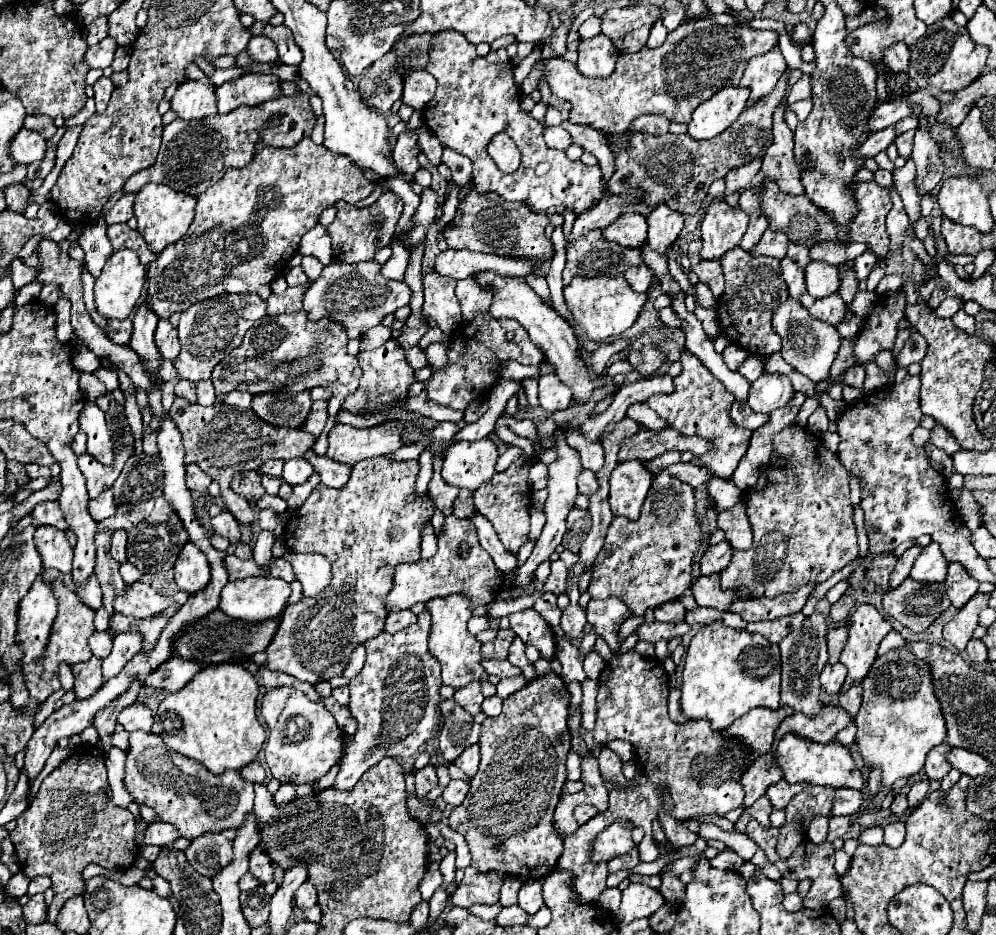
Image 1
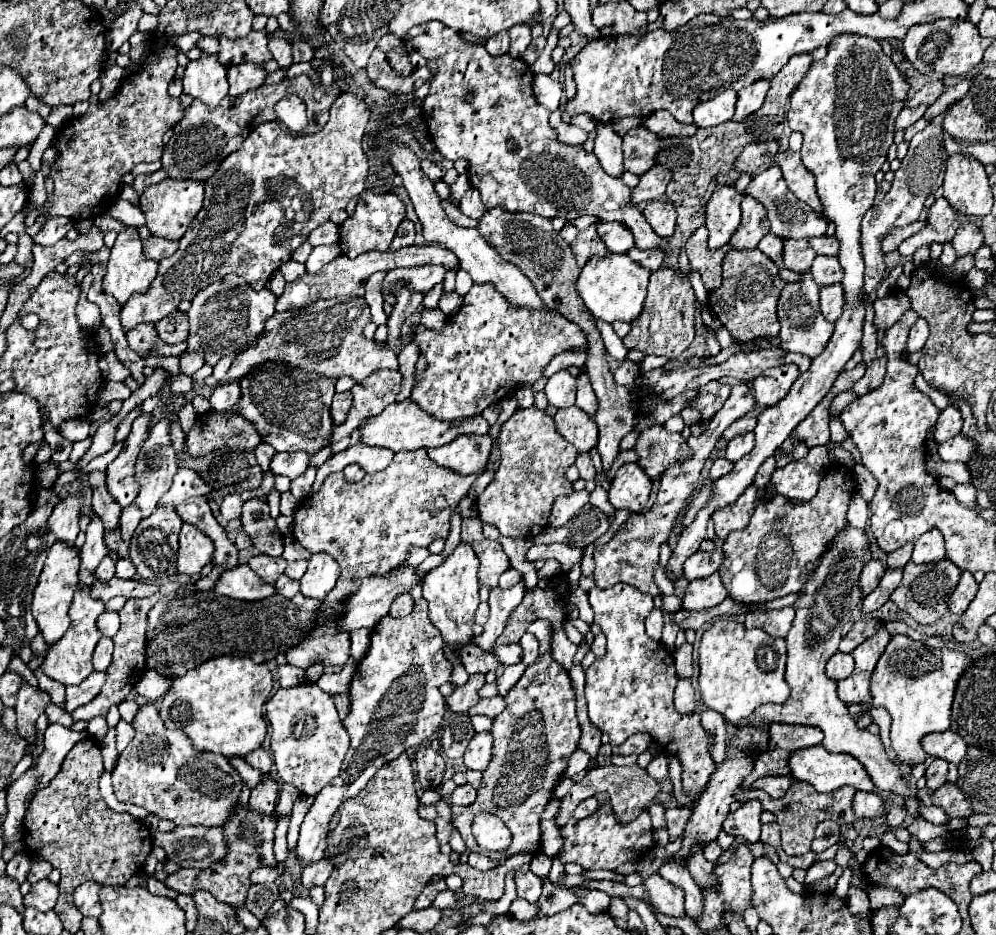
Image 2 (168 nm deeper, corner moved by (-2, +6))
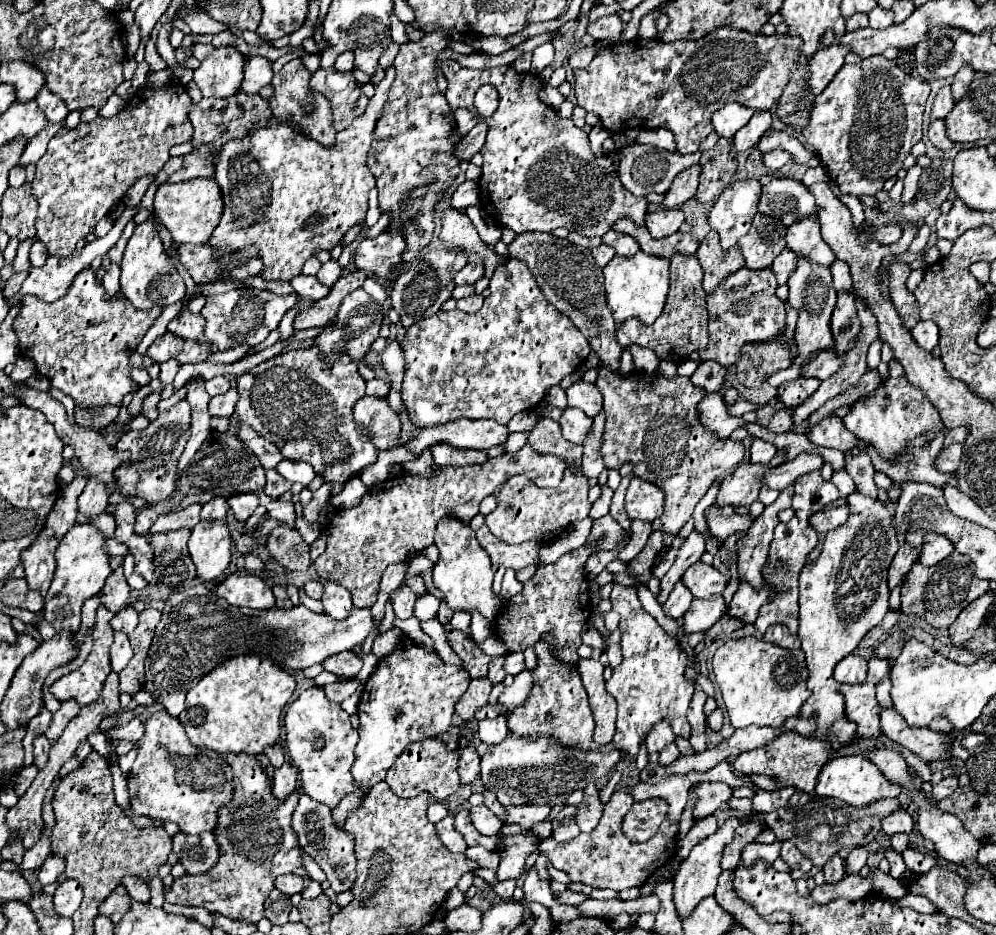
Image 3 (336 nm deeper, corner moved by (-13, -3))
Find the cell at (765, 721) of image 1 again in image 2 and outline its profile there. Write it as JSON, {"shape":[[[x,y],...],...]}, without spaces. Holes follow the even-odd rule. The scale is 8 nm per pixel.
{"shape":[[[768,725],[764,727],[736,727],[736,741],[734,741],[734,747],[736,747],[736,755],[726,759],[722,765],[718,765],[718,769],[710,775],[710,781],[708,781],[708,789],[704,791],[702,799],[696,803],[694,807],[694,813],[686,825],[686,831],[684,831],[684,839],[682,839],[682,847],[680,851],[674,855],[674,859],[680,863],[680,865],[686,865],[686,859],[692,855],[692,847],[698,845],[698,847],[706,847],[710,845],[712,841],[716,841],[720,829],[722,829],[722,821],[726,819],[726,815],[730,813],[730,803],[736,801],[734,797],[734,789],[740,787],[742,779],[752,771],[752,759],[754,755],[750,755],[750,747],[752,743],[760,747],[768,741],[766,739],[766,733],[768,733]]]}

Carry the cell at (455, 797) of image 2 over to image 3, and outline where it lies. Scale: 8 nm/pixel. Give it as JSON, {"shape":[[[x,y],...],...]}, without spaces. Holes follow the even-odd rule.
{"shape":[[[473,806],[471,808],[471,820],[473,820],[473,826],[481,832],[481,834],[487,834],[487,836],[493,836],[499,832],[499,828],[503,826],[503,822],[487,808],[487,806]]]}

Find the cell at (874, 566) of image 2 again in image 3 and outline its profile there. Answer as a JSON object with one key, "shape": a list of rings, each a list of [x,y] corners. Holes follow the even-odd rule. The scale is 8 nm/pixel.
{"shape":[[[903,544],[903,546],[897,550],[897,554],[895,554],[895,558],[893,558],[891,566],[889,566],[889,574],[887,574],[889,590],[893,590],[899,582],[905,580],[905,576],[907,576],[907,572],[911,570],[913,562],[917,560],[917,556],[919,556],[919,554],[915,554],[913,548],[909,548],[909,544]]]}

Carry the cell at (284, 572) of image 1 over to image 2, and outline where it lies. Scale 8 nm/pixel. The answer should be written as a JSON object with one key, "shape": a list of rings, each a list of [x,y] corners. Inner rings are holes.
{"shape":[[[294,561],[294,563],[288,563],[288,567],[286,567],[286,575],[290,579],[298,581],[304,573],[306,573],[306,561]]]}

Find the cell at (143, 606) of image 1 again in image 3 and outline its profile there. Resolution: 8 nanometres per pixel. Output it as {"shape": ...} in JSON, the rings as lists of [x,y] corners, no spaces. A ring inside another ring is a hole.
{"shape":[[[121,566],[109,574],[109,578],[107,578],[105,586],[103,586],[103,592],[105,592],[105,596],[103,596],[101,604],[107,610],[111,610],[113,614],[121,612],[127,606],[131,588],[129,588],[129,584],[127,584],[127,580],[123,576],[123,568]]]}

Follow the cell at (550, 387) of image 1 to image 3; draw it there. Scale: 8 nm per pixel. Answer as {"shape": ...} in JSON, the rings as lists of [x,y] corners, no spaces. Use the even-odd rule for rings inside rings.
{"shape":[[[579,380],[571,388],[567,388],[567,406],[569,408],[579,408],[587,416],[593,418],[601,410],[603,398],[601,398],[601,392],[597,390],[595,384]]]}

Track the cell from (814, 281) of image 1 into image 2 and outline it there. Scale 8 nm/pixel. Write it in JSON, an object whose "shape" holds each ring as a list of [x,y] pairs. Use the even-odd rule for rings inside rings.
{"shape":[[[816,257],[810,271],[820,287],[842,281],[842,265],[838,263],[836,257]]]}

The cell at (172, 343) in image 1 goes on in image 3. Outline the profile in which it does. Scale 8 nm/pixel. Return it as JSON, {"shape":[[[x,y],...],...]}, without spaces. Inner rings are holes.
{"shape":[[[181,310],[167,326],[167,332],[175,334],[181,340],[199,340],[203,334],[205,318],[199,314],[191,314],[189,310]]]}

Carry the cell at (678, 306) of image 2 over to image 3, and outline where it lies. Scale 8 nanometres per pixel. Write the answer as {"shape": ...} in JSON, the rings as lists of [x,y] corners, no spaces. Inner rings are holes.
{"shape":[[[673,256],[671,260],[671,288],[667,294],[667,304],[661,316],[645,326],[639,320],[627,320],[617,330],[617,342],[625,348],[629,344],[637,344],[649,348],[657,354],[659,360],[667,362],[685,362],[691,352],[699,352],[709,342],[707,332],[707,308],[705,308],[707,292],[703,290],[703,270],[699,266],[697,256]]]}

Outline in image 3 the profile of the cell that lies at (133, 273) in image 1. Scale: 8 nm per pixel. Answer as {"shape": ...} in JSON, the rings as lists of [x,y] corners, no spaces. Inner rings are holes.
{"shape":[[[143,222],[135,228],[121,262],[121,292],[123,296],[139,310],[149,310],[155,306],[169,306],[179,302],[185,296],[185,282],[179,276],[177,268],[167,262],[163,242],[159,238],[153,222]]]}

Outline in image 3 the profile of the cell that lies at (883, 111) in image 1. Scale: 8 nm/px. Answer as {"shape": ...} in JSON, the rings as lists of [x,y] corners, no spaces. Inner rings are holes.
{"shape":[[[961,68],[961,72],[957,72],[957,76],[953,76],[953,84],[951,84],[951,94],[953,94],[953,100],[961,100],[973,80],[973,68]]]}

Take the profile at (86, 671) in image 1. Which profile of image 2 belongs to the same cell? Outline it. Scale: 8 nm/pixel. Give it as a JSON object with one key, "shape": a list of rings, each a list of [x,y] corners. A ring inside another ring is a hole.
{"shape":[[[102,637],[96,645],[96,651],[94,651],[94,669],[96,671],[106,671],[110,661],[112,661],[112,639],[110,637]]]}

